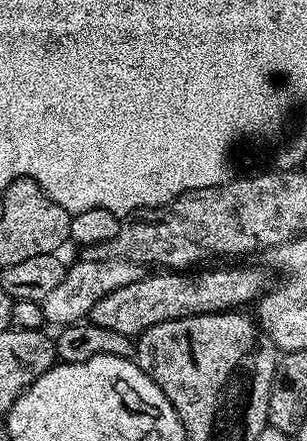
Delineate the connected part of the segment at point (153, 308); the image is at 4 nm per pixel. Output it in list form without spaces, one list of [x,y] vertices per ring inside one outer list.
[[[232,263],[229,269],[206,269],[202,273],[196,273],[200,271],[156,271],[156,273],[151,277],[151,275],[145,275],[143,277],[138,278],[134,283],[126,283],[126,287],[118,287],[118,291],[110,291],[110,295],[102,295],[102,299],[98,299],[98,303],[94,303],[94,307],[90,307],[90,311],[87,315],[87,320],[92,321],[98,327],[107,327],[110,331],[118,331],[118,335],[126,335],[127,337],[131,337],[133,339],[140,336],[142,331],[146,331],[150,327],[154,327],[154,323],[166,323],[167,321],[173,321],[174,319],[182,319],[183,317],[197,317],[198,315],[202,315],[203,313],[226,313],[229,311],[238,311],[243,307],[248,307],[244,305],[248,305],[251,303],[259,302],[260,298],[264,296],[265,293],[268,292],[269,289],[273,288],[274,280],[272,281],[272,277],[267,273],[266,270],[263,269],[260,265],[240,265],[244,263]]]

